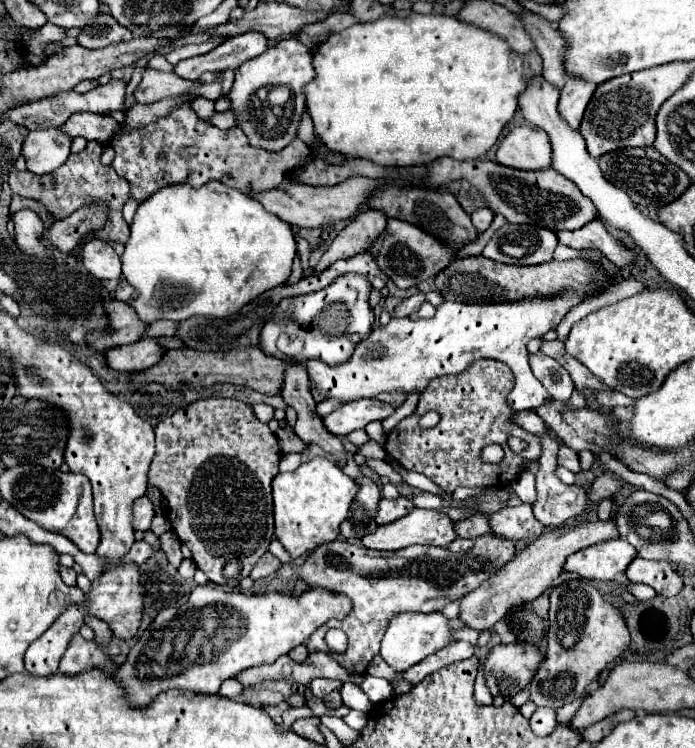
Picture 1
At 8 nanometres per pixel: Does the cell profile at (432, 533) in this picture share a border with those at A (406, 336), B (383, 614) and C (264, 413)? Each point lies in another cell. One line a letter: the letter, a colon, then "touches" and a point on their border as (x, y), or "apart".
A: apart
B: touches (377, 549)
C: apart

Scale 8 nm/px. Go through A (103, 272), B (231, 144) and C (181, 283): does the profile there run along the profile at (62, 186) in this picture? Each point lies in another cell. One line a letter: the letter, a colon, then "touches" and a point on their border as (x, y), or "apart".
A: touches (92, 240)
B: touches (123, 178)
C: touches (129, 234)

